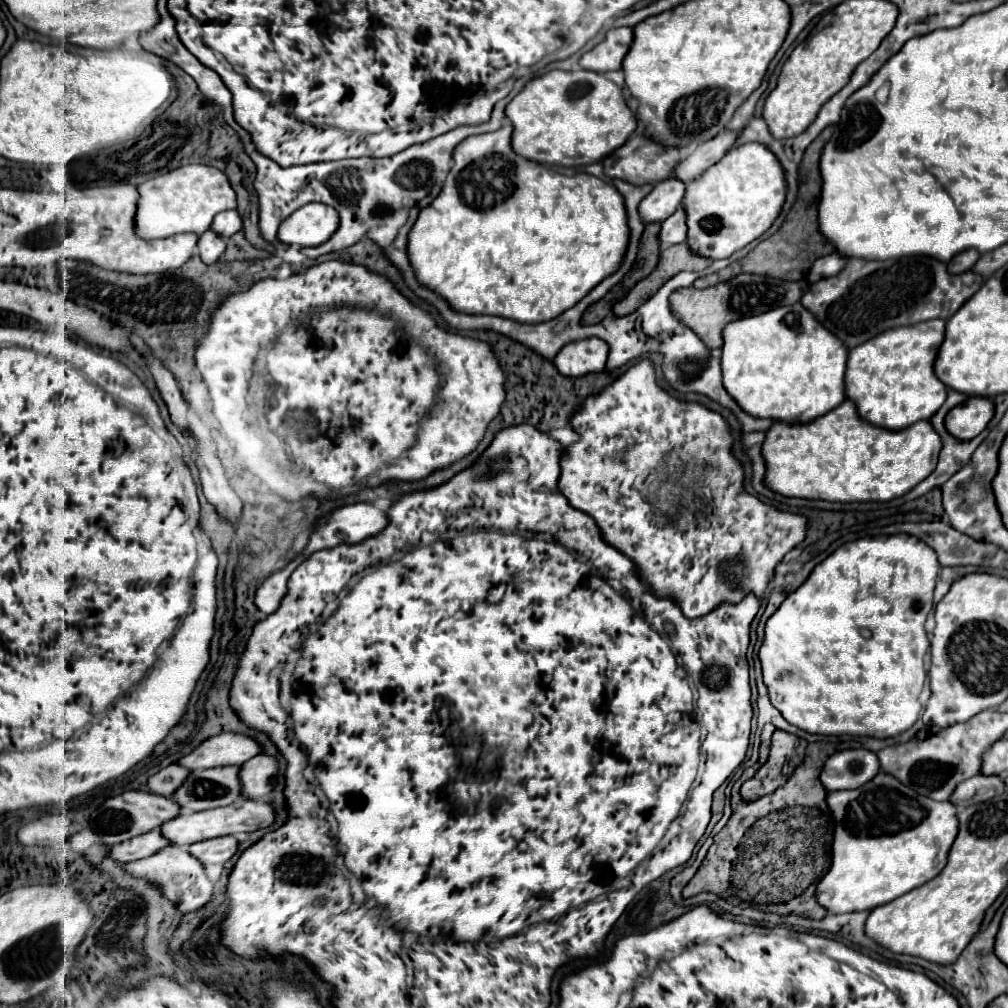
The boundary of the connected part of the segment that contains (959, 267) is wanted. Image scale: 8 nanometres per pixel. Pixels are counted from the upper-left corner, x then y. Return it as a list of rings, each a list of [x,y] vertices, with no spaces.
[[[970,249],[970,251],[964,251],[964,253],[956,255],[956,257],[948,263],[948,273],[952,273],[952,275],[966,273],[968,269],[972,269],[972,267],[974,267],[974,263],[978,261],[978,257],[980,257],[980,253],[978,253],[978,251],[974,251],[974,249]]]

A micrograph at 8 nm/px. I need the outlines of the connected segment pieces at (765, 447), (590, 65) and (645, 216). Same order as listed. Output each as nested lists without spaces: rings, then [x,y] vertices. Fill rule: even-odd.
[[[844,401],[830,413],[814,419],[808,425],[788,425],[776,421],[768,431],[762,443],[762,457],[766,463],[764,485],[784,497],[800,499],[818,499],[818,501],[836,501],[836,503],[854,503],[854,501],[890,501],[902,497],[922,479],[926,479],[934,467],[940,453],[940,437],[934,433],[928,421],[920,421],[900,433],[878,429],[870,423],[864,423],[856,417],[852,401]]]
[[[630,27],[610,29],[602,43],[598,43],[592,51],[582,55],[580,67],[588,69],[588,71],[600,71],[600,73],[620,69],[630,45],[632,45]]]
[[[666,179],[666,181],[654,185],[650,195],[646,195],[638,207],[642,223],[648,225],[648,223],[666,221],[668,215],[672,215],[678,209],[678,205],[684,197],[684,189],[686,189],[686,185],[676,179]]]

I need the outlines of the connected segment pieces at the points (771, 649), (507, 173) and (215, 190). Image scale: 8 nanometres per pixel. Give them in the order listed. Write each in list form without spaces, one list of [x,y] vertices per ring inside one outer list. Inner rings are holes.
[[[904,533],[844,543],[816,565],[810,577],[766,621],[764,643],[758,653],[764,685],[782,717],[818,735],[886,739],[910,729],[922,711],[918,695],[926,681],[924,655],[930,647],[924,621],[932,609],[938,571],[936,553],[918,537]],[[888,579],[894,579],[890,589],[884,587]]]
[[[506,123],[494,133],[468,137],[456,147],[454,167],[440,195],[420,211],[408,233],[408,261],[420,285],[438,293],[458,313],[544,323],[574,307],[620,267],[628,245],[626,209],[612,185],[586,173],[566,177],[526,161],[512,151],[510,137],[512,125]]]
[[[184,165],[166,175],[154,177],[138,187],[138,211],[136,211],[136,235],[140,239],[164,239],[178,233],[202,235],[214,215],[220,211],[236,209],[236,193],[232,191],[228,177],[208,165]]]

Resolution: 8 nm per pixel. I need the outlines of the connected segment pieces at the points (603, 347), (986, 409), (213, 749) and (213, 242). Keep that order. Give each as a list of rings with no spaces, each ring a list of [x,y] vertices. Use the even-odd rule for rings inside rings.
[[[596,337],[568,343],[556,357],[554,365],[564,377],[584,377],[588,373],[600,373],[606,365],[608,345]]]
[[[972,397],[964,405],[954,407],[944,419],[944,425],[948,433],[952,433],[956,439],[970,441],[986,429],[992,415],[994,415],[994,405],[990,399]]]
[[[220,733],[202,741],[192,753],[178,759],[178,765],[186,769],[210,769],[218,765],[242,765],[244,761],[256,757],[260,753],[260,745],[238,733]]]
[[[206,231],[198,239],[198,255],[206,265],[214,265],[216,261],[220,261],[220,257],[224,255],[224,249],[226,249],[226,241],[212,231]]]

